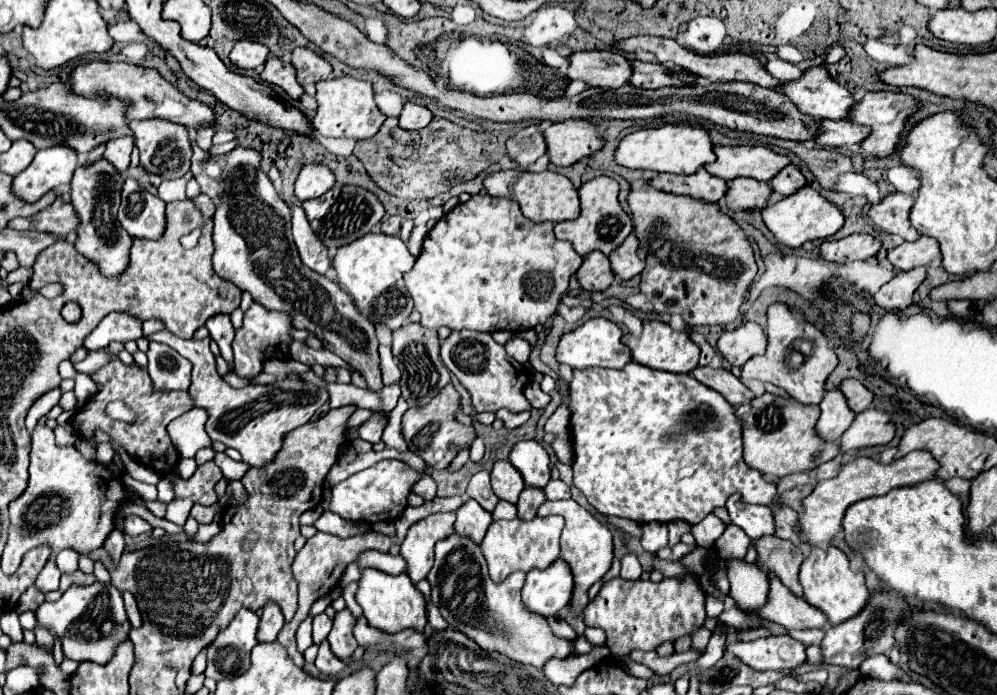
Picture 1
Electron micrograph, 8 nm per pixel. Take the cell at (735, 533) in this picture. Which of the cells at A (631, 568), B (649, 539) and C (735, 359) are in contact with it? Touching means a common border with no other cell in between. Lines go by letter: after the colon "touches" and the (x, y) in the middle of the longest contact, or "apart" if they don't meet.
A: apart
B: apart
C: apart

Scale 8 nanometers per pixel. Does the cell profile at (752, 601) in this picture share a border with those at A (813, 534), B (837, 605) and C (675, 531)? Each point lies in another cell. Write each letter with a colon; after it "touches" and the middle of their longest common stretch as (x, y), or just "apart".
A: apart
B: apart
C: apart

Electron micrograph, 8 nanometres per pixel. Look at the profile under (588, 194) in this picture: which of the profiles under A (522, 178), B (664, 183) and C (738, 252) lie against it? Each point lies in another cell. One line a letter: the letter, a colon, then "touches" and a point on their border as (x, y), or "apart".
A: touches (578, 215)
B: apart
C: touches (632, 224)

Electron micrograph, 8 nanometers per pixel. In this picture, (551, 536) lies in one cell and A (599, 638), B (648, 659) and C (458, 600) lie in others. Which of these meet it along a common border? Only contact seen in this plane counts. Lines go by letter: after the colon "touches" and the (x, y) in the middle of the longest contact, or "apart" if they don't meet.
A: apart
B: apart
C: touches (488, 569)

